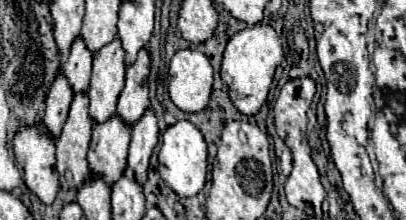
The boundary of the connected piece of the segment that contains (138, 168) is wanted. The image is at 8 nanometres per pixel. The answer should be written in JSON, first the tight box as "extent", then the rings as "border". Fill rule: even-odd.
{"extent":[128,110,158,184],"border":[[[146,110],[146,114],[132,126],[132,140],[128,152],[130,176],[134,176],[134,180],[138,180],[140,184],[146,182],[150,156],[156,144],[158,144],[158,120],[152,110]]]}

